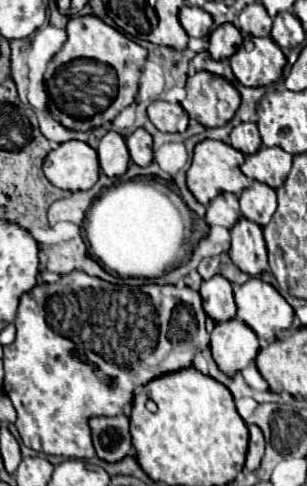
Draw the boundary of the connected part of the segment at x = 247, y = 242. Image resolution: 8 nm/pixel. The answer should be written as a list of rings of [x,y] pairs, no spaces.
[[[240,218],[238,224],[230,230],[232,234],[232,248],[230,258],[232,262],[250,276],[260,276],[268,270],[266,260],[266,242],[262,238],[262,228],[246,218]]]

